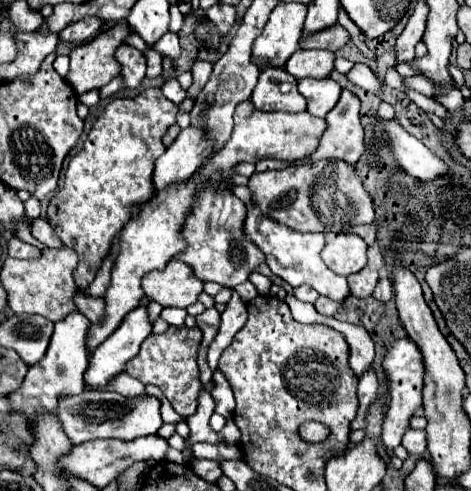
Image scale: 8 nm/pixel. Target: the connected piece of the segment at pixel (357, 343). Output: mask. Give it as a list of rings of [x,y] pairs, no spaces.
[[[323,317],[323,323],[333,327],[335,331],[339,331],[345,337],[345,341],[349,345],[349,353],[351,353],[349,367],[357,377],[361,377],[371,367],[373,355],[375,355],[373,353],[373,341],[371,341],[369,333],[359,325],[341,323],[341,321],[333,319],[333,317]]]

